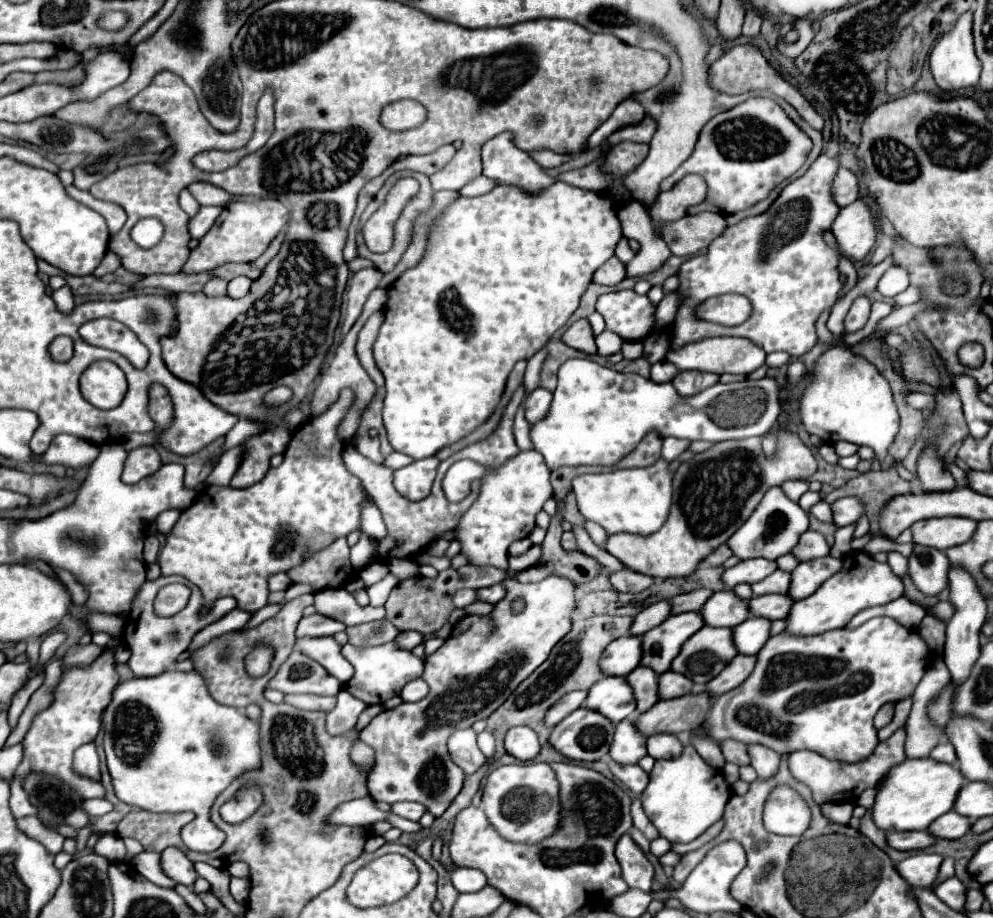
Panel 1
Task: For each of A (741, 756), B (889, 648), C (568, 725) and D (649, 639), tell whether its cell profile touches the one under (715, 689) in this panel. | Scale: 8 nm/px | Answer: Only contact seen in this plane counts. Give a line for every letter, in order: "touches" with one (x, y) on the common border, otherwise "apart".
A: apart
B: touches (742, 681)
C: apart
D: apart

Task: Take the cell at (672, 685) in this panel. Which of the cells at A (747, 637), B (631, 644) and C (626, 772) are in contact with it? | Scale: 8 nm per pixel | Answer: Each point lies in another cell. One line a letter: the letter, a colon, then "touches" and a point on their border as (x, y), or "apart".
A: apart
B: apart
C: apart

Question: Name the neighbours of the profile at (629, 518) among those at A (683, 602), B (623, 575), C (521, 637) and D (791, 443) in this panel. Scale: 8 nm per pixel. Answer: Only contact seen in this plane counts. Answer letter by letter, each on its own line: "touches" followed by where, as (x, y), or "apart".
A: apart
B: apart
C: apart
D: touches (665, 520)

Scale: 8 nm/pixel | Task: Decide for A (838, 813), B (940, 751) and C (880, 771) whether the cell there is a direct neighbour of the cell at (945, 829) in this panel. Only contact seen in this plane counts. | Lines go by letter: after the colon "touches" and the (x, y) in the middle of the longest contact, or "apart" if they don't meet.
A: apart
B: apart
C: apart

